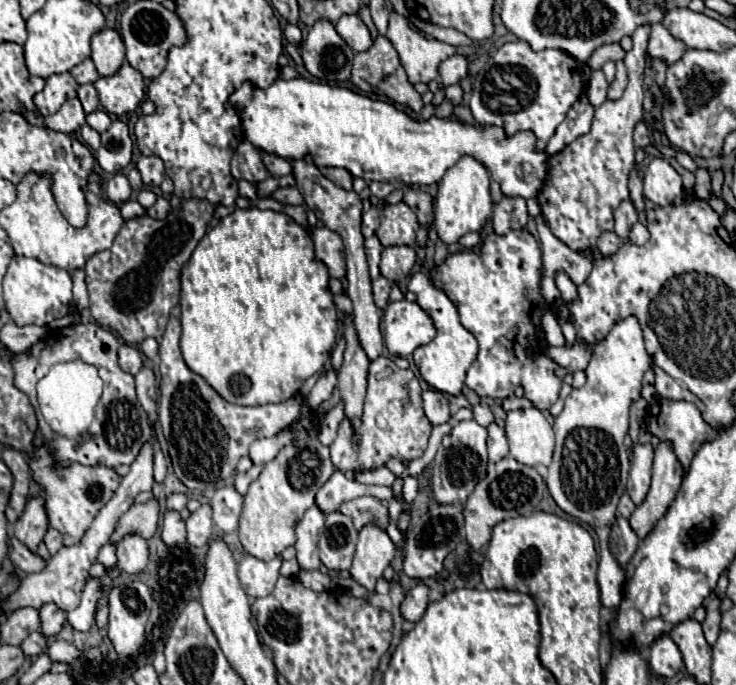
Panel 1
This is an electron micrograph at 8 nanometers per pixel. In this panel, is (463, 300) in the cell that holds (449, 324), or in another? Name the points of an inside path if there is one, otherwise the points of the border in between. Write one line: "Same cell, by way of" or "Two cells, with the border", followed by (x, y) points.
Two cells, with the border (428, 272), (430, 282), (439, 291), (444, 292), (456, 307), (460, 324), (468, 332), (471, 332), (478, 341), (478, 355), (468, 368), (466, 376)

